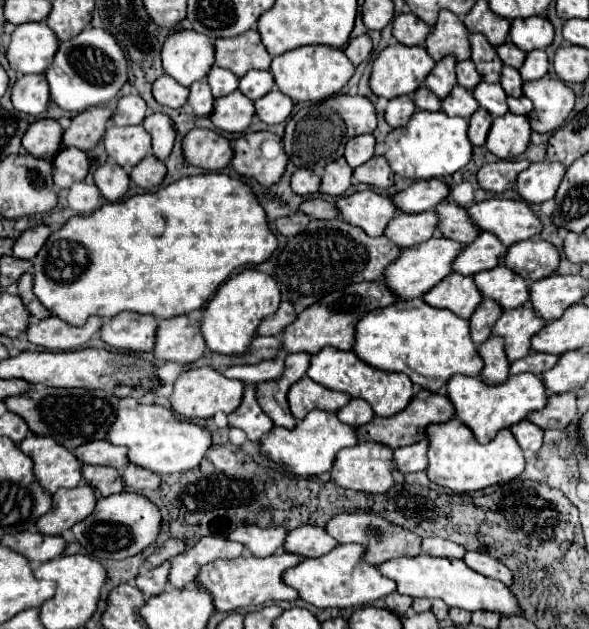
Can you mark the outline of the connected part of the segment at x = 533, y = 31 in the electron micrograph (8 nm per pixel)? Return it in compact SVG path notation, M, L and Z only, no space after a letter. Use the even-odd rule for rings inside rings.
M543 16L515 18L511 22L509 38L515 46L519 46L525 52L547 48L553 42L553 24Z

